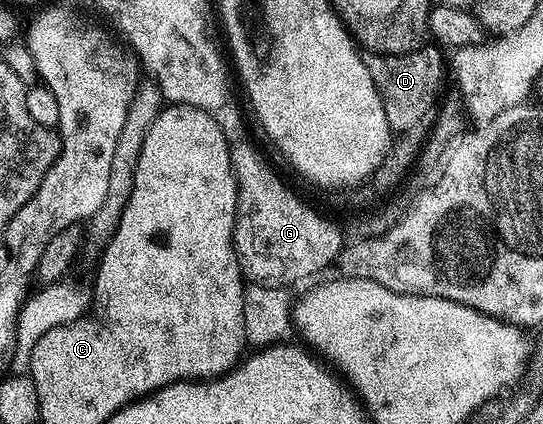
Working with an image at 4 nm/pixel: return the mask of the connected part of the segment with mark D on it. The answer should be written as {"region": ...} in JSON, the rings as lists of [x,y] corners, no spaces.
{"region":[[[427,45],[403,55],[373,53],[362,55],[364,65],[380,93],[380,101],[384,105],[384,117],[388,121],[391,132],[410,131],[426,114],[429,116],[435,110],[444,91],[442,78],[445,75],[447,78],[448,75],[447,68],[446,71],[442,68],[441,53],[443,54],[437,46]]]}

